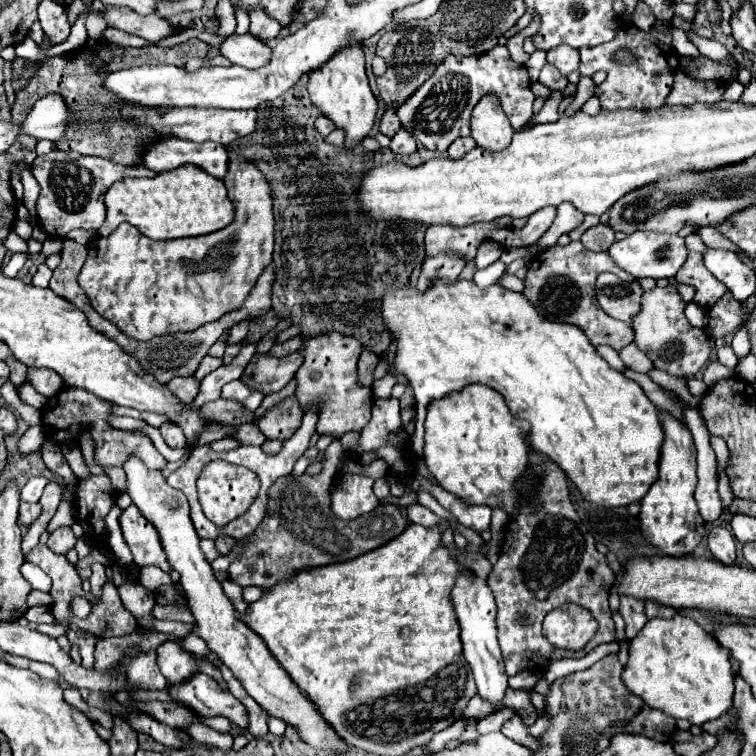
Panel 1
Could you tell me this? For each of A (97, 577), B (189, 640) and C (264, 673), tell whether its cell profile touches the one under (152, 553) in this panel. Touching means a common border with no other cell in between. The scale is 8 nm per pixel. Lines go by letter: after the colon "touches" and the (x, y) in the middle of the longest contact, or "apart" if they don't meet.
A: apart
B: apart
C: touches (156, 531)

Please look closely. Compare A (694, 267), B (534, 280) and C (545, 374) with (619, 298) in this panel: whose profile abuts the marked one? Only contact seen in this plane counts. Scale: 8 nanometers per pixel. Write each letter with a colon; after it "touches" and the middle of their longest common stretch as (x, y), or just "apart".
A: apart
B: touches (601, 306)
C: apart

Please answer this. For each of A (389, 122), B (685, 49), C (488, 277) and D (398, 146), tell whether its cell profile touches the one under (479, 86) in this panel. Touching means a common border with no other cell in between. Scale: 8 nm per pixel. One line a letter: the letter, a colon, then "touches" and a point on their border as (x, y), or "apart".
A: touches (398, 117)
B: apart
C: apart
D: touches (410, 133)

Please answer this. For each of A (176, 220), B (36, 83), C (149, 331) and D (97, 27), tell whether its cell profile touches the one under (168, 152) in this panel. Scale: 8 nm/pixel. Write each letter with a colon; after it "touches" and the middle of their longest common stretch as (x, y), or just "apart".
A: touches (193, 165)
B: touches (142, 148)
C: touches (228, 165)
D: apart

